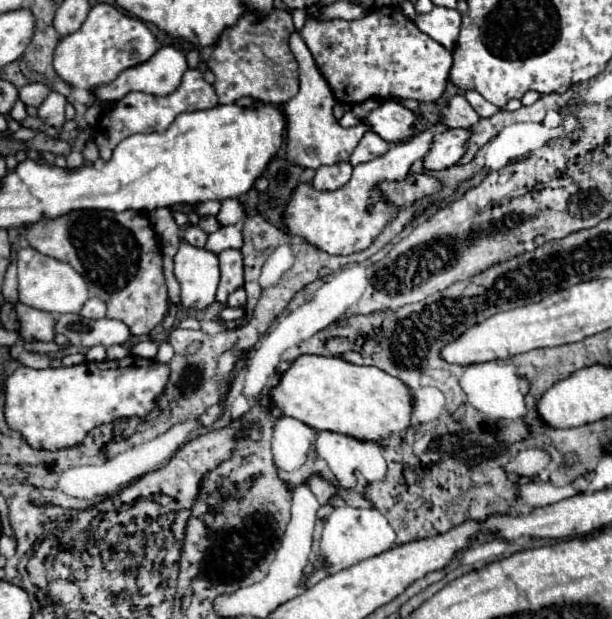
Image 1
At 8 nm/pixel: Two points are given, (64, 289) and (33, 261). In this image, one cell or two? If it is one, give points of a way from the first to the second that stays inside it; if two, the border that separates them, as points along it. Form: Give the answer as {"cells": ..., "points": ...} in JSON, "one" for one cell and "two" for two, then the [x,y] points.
{"cells":"one","points":[[45,280]]}

